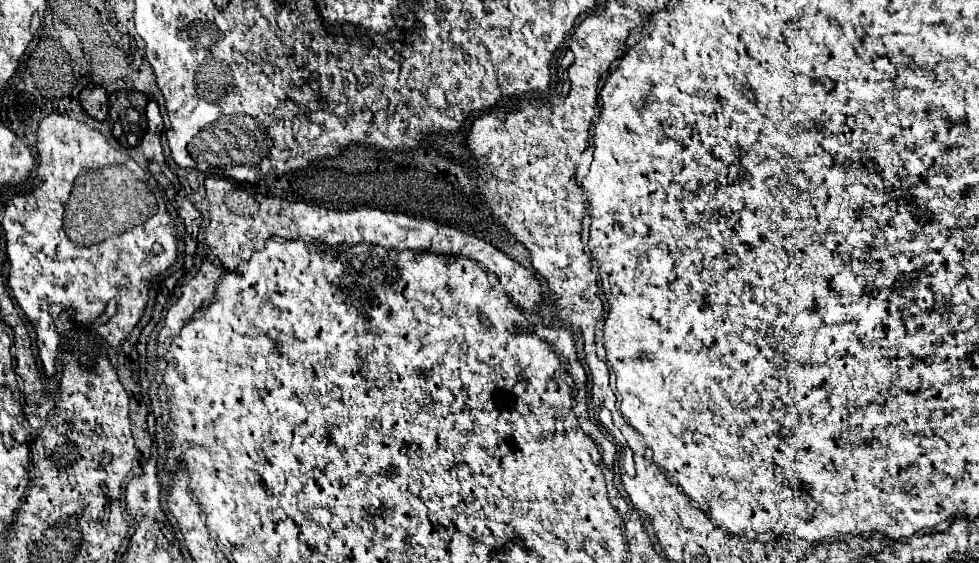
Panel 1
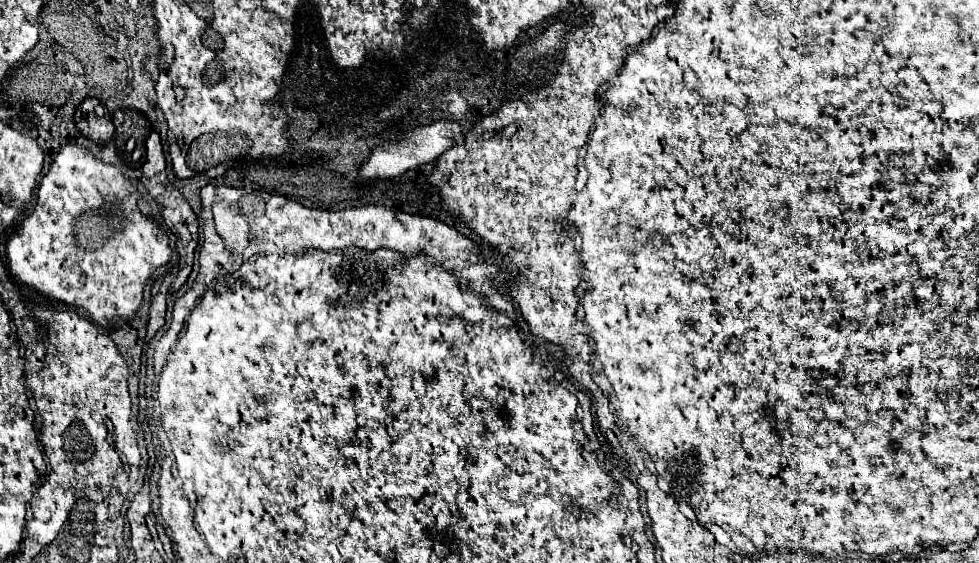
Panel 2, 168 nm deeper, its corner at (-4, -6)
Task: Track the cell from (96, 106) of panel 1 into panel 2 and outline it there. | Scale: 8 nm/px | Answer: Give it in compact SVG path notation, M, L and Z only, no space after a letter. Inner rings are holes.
M85 99L77 107L75 123L85 137L89 137L97 143L107 143L115 131L111 117L109 117L109 111L97 99Z

